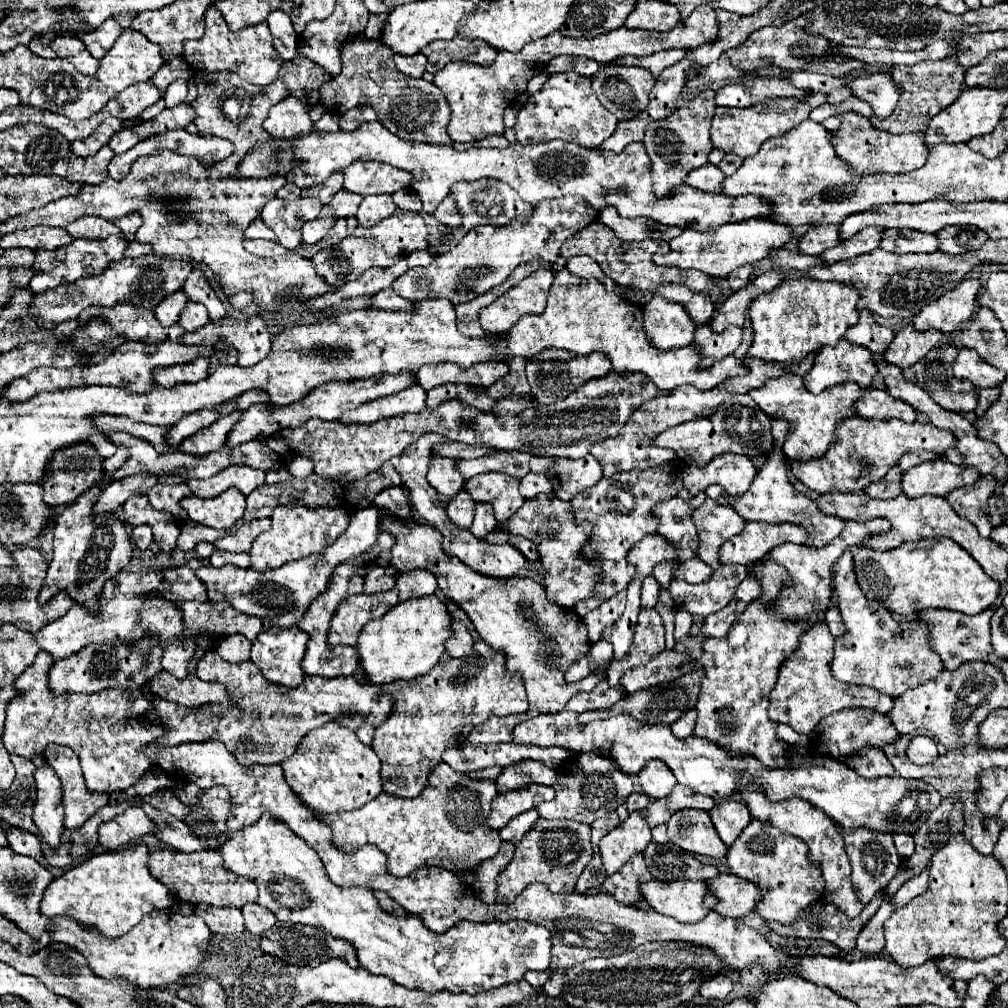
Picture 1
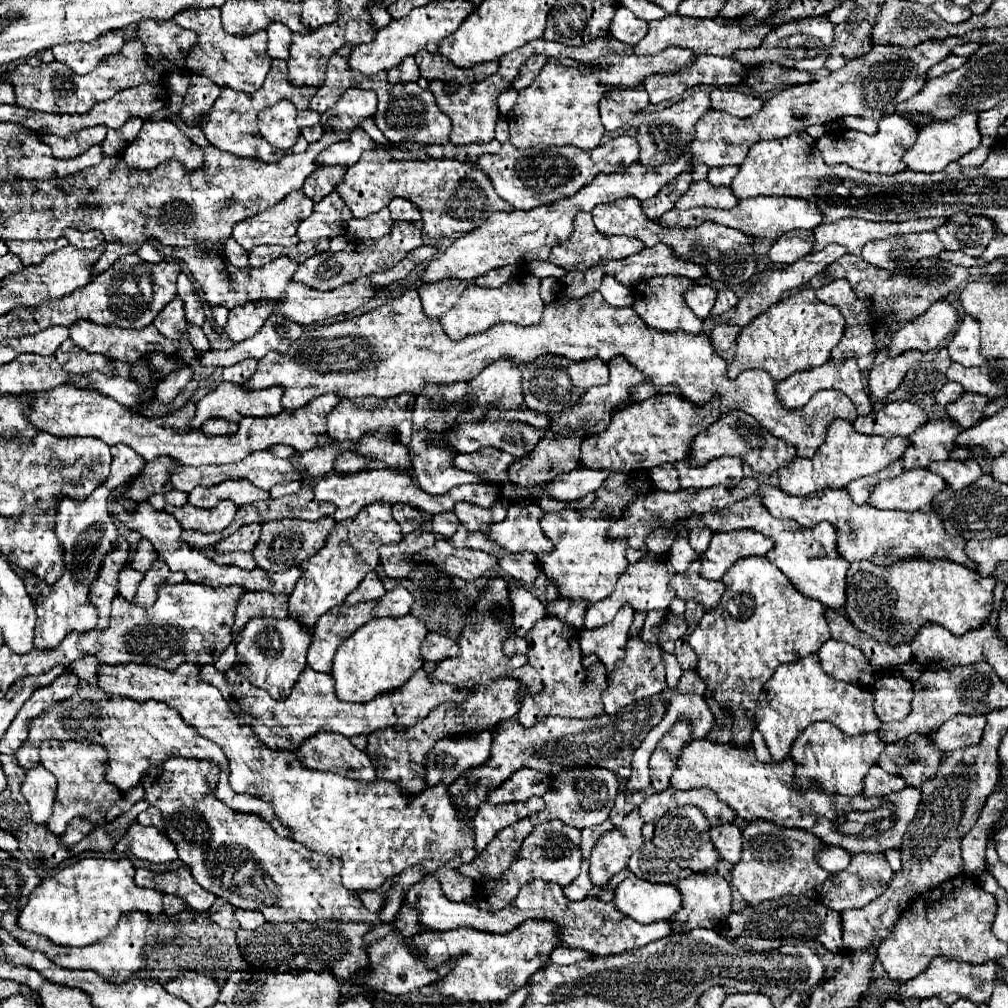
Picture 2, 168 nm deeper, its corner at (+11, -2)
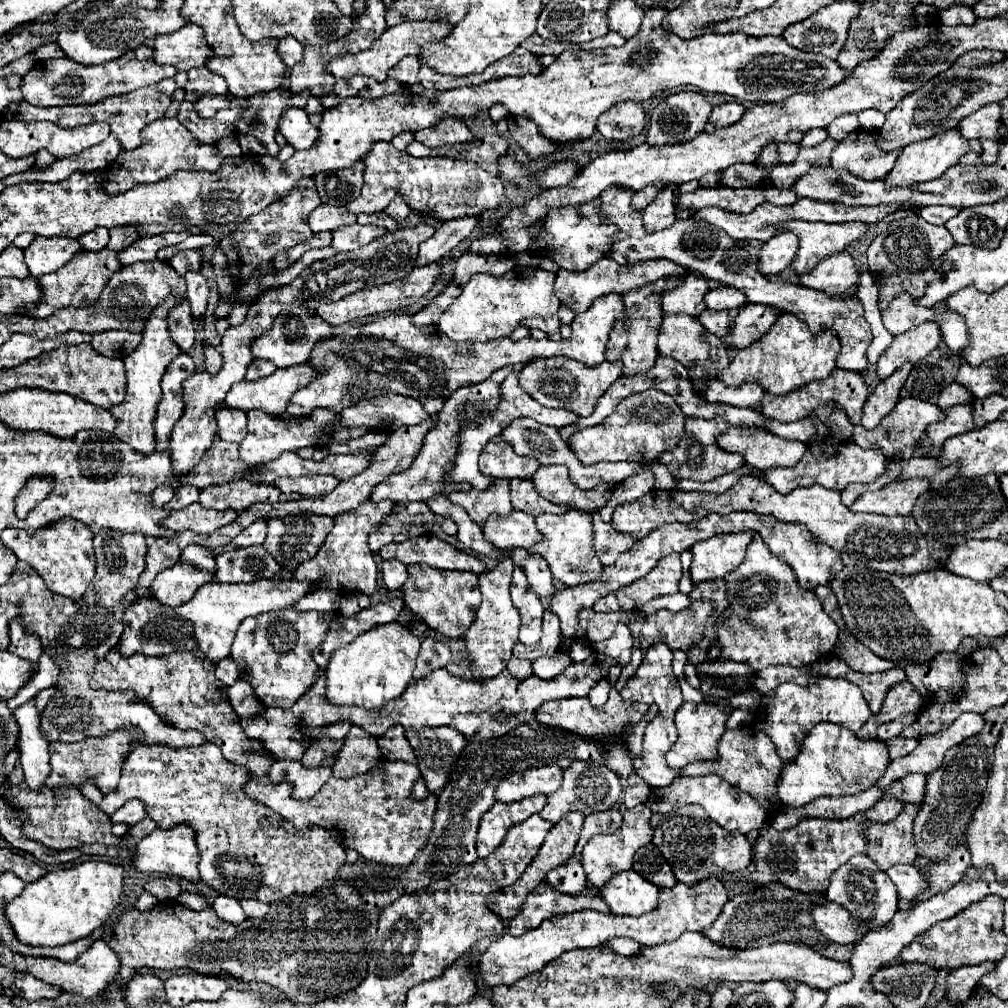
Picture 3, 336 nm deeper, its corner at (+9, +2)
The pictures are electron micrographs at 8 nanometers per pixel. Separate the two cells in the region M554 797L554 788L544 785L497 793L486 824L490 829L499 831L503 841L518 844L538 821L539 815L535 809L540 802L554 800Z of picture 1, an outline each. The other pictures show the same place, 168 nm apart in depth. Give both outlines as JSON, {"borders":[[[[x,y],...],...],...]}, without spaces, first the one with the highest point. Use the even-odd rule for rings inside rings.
{"borders":[[[[531,785],[510,793],[497,793],[488,816],[487,826],[499,831],[512,818],[517,817],[531,809],[536,809],[540,802],[554,800],[555,790],[551,786]]],[[[531,809],[512,818],[504,828],[499,830],[503,841],[510,842],[512,845],[518,844],[524,835],[532,829],[534,823],[538,821],[538,817],[537,810]]]]}

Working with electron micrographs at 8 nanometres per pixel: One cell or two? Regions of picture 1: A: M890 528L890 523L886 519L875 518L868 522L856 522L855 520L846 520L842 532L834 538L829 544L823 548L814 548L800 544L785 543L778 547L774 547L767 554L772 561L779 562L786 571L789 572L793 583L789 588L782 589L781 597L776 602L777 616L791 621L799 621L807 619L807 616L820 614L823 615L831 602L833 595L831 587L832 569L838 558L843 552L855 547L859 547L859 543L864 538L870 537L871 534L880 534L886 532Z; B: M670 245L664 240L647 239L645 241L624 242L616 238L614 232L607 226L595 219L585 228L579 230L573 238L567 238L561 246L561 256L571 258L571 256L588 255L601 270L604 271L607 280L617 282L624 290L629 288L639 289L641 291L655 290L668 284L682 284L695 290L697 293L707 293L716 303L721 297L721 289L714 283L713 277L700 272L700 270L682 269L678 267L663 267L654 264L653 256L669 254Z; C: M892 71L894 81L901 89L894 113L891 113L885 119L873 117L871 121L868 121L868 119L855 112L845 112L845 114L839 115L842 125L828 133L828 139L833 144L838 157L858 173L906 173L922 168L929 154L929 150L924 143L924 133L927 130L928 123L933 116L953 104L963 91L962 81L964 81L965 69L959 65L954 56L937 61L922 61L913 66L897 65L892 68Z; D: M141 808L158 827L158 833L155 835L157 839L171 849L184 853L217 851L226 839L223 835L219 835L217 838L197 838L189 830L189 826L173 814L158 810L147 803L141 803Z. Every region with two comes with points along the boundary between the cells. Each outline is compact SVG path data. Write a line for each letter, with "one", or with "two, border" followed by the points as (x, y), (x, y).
A: one
B: one
C: two, border (871, 121), (873, 127), (894, 133), (918, 131), (923, 134)
D: one

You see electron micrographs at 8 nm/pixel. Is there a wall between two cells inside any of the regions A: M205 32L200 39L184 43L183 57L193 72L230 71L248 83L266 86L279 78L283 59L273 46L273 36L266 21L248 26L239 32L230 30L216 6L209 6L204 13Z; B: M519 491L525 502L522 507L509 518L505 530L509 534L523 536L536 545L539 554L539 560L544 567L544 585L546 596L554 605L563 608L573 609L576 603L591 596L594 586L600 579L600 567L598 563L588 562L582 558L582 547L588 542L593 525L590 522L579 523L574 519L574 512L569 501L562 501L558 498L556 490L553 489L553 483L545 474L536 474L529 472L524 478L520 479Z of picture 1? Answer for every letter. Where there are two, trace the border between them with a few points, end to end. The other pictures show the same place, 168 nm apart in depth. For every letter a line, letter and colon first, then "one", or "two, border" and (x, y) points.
A: one
B: two, border (553, 491), (537, 493), (525, 500)

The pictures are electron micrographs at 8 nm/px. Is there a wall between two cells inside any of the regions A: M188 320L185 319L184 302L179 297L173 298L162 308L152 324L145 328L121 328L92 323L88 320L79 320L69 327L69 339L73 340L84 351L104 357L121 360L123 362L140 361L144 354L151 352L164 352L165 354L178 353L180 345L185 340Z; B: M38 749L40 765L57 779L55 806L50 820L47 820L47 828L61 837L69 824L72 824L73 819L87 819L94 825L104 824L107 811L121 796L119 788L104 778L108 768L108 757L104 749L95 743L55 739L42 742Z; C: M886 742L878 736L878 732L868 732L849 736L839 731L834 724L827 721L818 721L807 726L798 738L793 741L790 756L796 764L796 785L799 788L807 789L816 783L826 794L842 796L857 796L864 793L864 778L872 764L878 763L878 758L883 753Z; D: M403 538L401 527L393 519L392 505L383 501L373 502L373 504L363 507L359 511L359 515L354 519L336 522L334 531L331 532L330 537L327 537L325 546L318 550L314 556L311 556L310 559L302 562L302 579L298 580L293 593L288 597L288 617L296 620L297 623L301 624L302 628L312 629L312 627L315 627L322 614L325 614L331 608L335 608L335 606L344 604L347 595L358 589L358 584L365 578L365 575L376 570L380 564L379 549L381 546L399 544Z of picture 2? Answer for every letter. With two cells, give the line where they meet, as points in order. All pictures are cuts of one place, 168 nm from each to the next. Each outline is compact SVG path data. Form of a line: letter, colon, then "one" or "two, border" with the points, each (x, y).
A: two, border (152, 323), (163, 335), (180, 342)
B: one
C: one
D: one

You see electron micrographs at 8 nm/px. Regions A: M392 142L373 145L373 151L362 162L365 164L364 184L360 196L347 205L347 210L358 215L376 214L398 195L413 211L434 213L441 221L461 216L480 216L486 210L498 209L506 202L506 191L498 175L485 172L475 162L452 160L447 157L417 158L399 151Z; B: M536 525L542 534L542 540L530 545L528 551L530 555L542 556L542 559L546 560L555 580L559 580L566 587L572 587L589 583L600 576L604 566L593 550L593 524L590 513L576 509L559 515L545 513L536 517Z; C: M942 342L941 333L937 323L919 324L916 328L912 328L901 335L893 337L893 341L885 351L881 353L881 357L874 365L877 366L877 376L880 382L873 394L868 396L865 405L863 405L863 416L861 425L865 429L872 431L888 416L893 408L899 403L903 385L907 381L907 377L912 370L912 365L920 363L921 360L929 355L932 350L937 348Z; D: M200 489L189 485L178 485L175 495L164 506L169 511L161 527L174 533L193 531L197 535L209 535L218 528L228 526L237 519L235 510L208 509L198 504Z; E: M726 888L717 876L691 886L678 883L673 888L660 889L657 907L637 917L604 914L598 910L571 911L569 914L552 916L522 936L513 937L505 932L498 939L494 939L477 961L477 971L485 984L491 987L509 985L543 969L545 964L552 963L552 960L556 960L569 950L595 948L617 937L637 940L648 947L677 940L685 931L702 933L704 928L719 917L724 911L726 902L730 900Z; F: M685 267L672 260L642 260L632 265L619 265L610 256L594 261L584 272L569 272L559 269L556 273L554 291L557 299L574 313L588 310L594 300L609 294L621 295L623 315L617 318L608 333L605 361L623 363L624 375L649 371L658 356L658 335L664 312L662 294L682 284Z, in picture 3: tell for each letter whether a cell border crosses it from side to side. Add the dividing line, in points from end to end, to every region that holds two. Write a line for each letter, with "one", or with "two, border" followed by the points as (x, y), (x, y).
A: one
B: one
C: two, border (912, 364), (909, 362), (903, 363), (880, 381)
D: two, border (197, 502), (195, 501), (182, 508), (172, 509), (169, 512)
E: one
F: two, border (682, 276), (680, 274), (662, 277), (651, 283), (629, 289), (621, 295)

